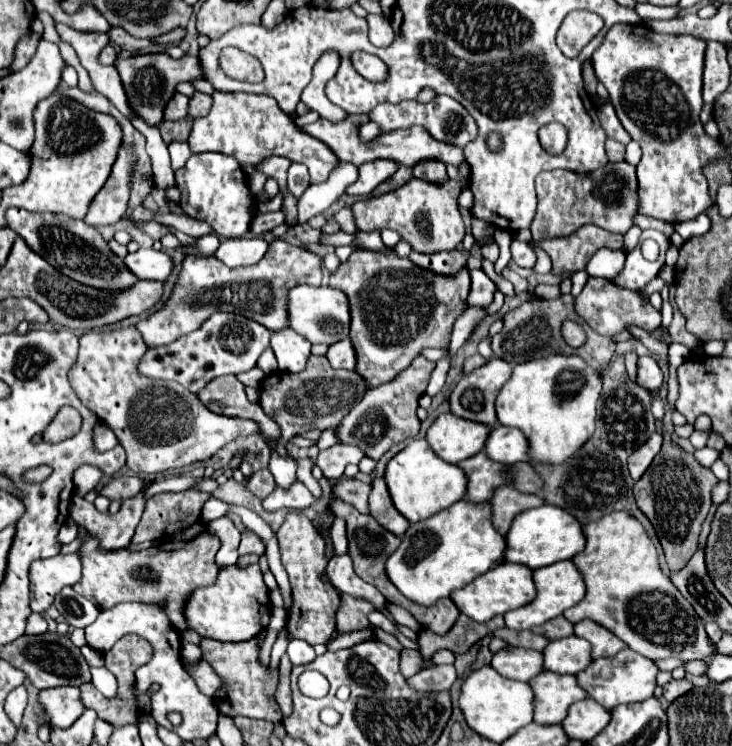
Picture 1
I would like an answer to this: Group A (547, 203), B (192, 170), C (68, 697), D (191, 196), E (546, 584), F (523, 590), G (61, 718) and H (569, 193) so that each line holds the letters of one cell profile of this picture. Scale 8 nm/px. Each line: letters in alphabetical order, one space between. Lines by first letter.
A H
B D
C G
E
F

